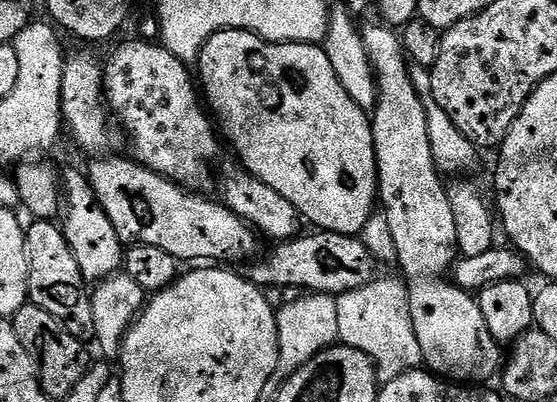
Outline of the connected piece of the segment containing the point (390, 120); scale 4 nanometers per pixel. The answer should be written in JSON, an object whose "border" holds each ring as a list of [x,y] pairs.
{"border":[[[375,22],[362,27],[362,34],[368,63],[372,66],[372,74],[376,80],[374,110],[370,118],[376,146],[376,175],[380,179],[378,203],[386,221],[390,221],[390,233],[394,237],[396,250],[395,262],[400,263],[401,269],[404,270],[403,278],[412,279],[412,283],[407,284],[407,289],[414,337],[418,337],[418,349],[422,349],[423,366],[427,370],[460,385],[484,385],[489,382],[487,379],[492,379],[495,375],[497,378],[501,370],[501,348],[492,338],[490,329],[486,329],[486,317],[482,317],[479,302],[469,292],[463,291],[461,287],[445,278],[458,258],[456,249],[458,229],[454,225],[454,209],[450,209],[450,197],[445,180],[441,172],[436,170],[434,153],[430,149],[430,137],[426,129],[426,109],[412,84],[412,72],[406,62],[400,36],[383,22]]]}

